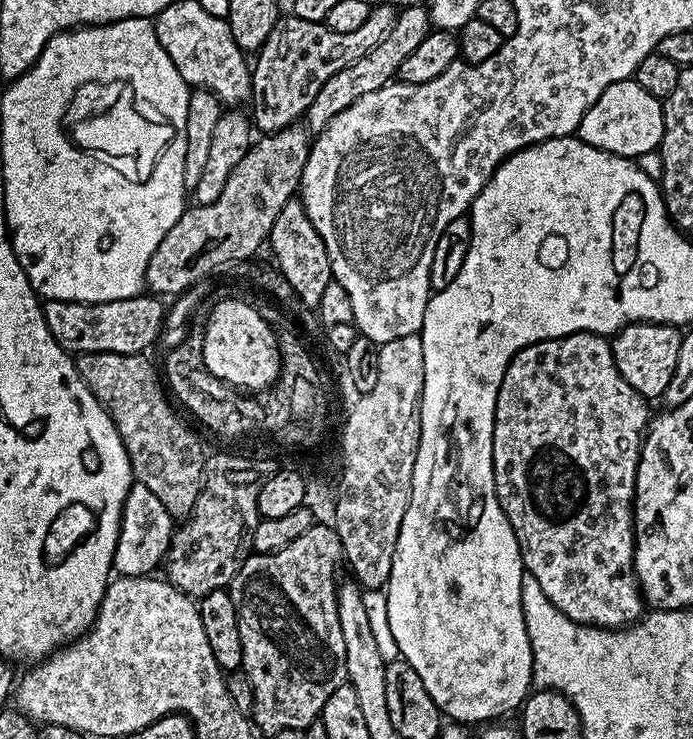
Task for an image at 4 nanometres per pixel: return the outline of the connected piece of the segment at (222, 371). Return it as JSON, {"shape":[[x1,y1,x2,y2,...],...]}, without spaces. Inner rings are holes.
{"shape":[[220,300,208,316,208,325,204,328,204,348,202,347,202,364,209,375,221,385,230,384,236,390,248,394,260,394,272,386,280,372,280,354,277,344,277,333,272,333,264,316,252,304,244,300]]}

